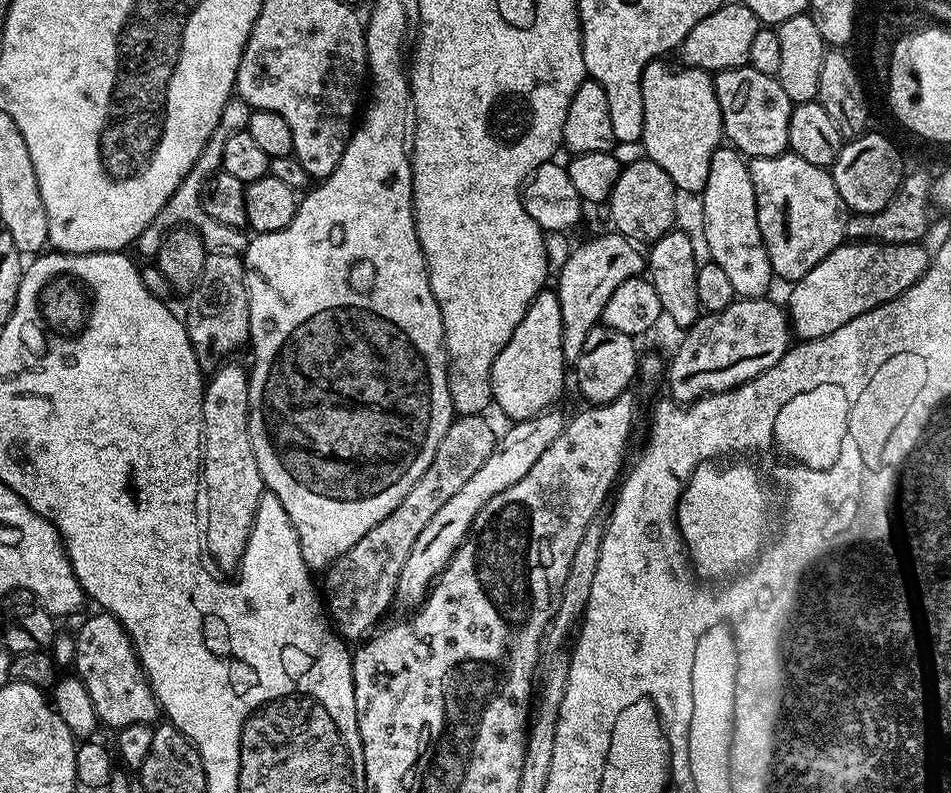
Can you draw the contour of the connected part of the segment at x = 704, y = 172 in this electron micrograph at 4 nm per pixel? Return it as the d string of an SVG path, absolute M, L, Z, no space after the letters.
M659 59L651 60L642 74L642 114L644 115L645 154L647 159L654 161L676 185L681 193L703 193L706 178L710 174L710 158L714 158L717 148L721 147L724 135L724 123L716 97L716 85L713 77L703 68L680 66L675 72L672 68L660 64Z

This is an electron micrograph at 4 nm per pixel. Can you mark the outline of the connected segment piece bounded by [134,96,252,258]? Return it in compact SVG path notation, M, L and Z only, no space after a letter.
M234 96L228 100L223 114L220 116L219 126L206 142L202 154L198 154L198 162L194 162L194 166L188 171L186 178L178 186L178 190L174 190L170 202L166 202L166 206L162 206L162 210L149 222L146 230L142 230L142 234L136 239L134 245L135 251L140 251L142 255L148 256L148 258L155 257L156 251L160 249L162 242L166 238L166 234L172 231L173 228L181 226L195 228L201 238L204 239L204 247L209 252L240 256L248 249L249 237L247 235L243 236L242 233L244 232L239 227L228 227L225 224L220 224L204 213L203 194L210 178L215 177L216 173L221 171L224 162L224 147L229 140L229 136L232 133L247 129L251 113L252 109L241 97Z

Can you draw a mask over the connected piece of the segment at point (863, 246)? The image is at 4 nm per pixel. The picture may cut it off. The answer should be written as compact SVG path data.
M845 242L836 247L810 274L795 281L791 285L792 293L788 296L786 311L790 321L790 327L801 341L817 340L826 334L834 334L838 326L846 326L854 318L858 318L867 312L873 312L878 306L889 304L897 300L914 282L922 278L922 274L930 263L930 252L924 249L923 243L914 244L877 244L875 242Z

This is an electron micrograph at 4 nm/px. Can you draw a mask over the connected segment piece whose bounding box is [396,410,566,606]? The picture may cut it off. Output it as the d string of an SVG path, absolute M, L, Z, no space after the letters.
M549 410L534 418L509 423L509 428L497 439L496 449L492 451L490 458L486 458L486 462L482 462L470 482L466 482L466 486L462 486L462 490L458 490L458 494L454 494L454 498L447 500L442 510L438 510L438 514L430 518L426 530L422 530L422 534L418 534L414 542L410 558L406 558L406 566L402 566L402 574L396 579L396 600L399 603L419 605L427 596L428 589L452 561L452 555L460 549L460 543L472 531L472 524L482 506L486 506L490 498L502 494L502 490L510 490L514 482L522 482L522 478L530 474L530 466L534 466L534 462L538 462L538 458L542 458L542 454L550 447L550 442L554 442L554 438L562 434L566 416L556 411Z

